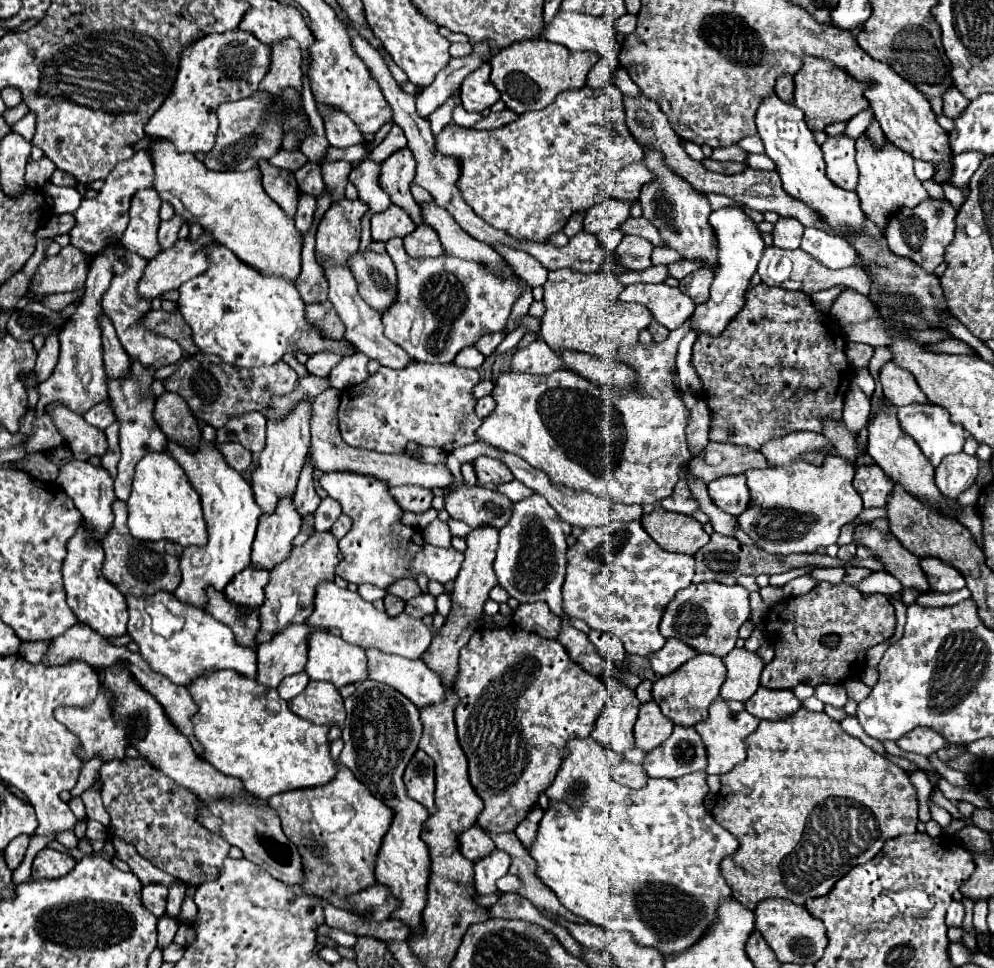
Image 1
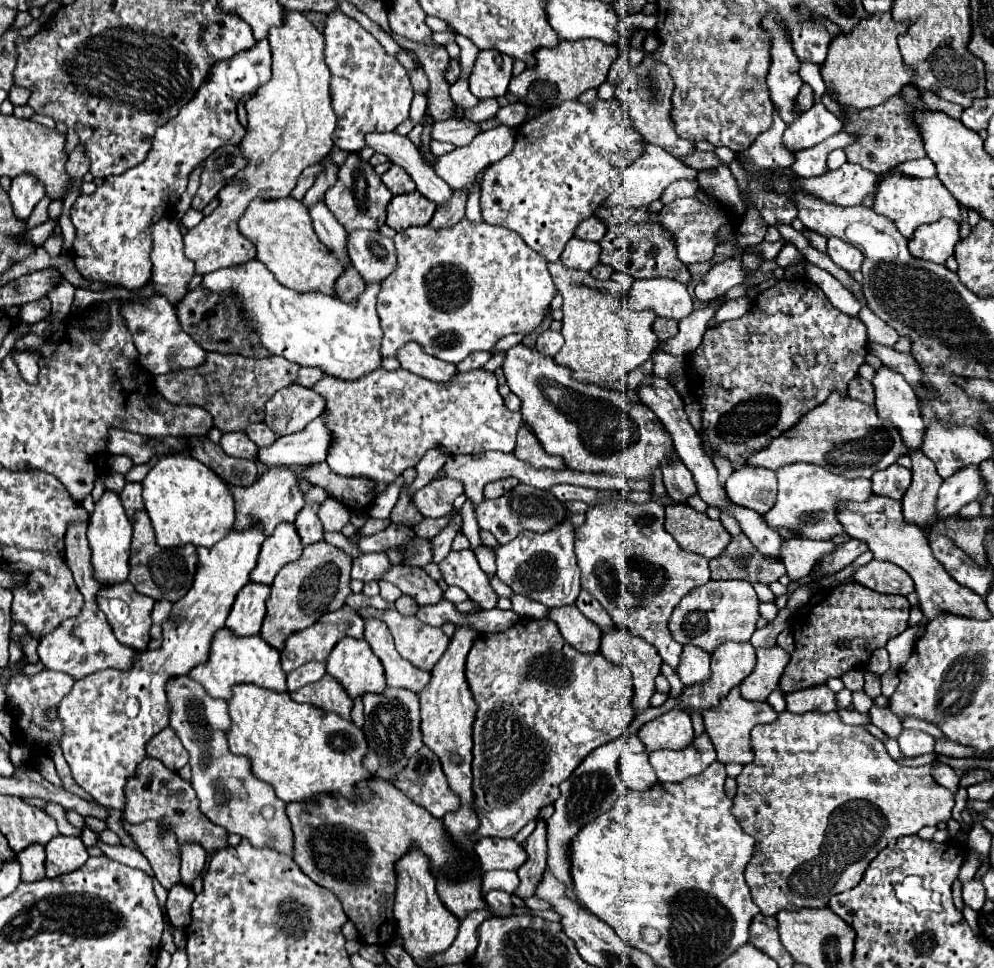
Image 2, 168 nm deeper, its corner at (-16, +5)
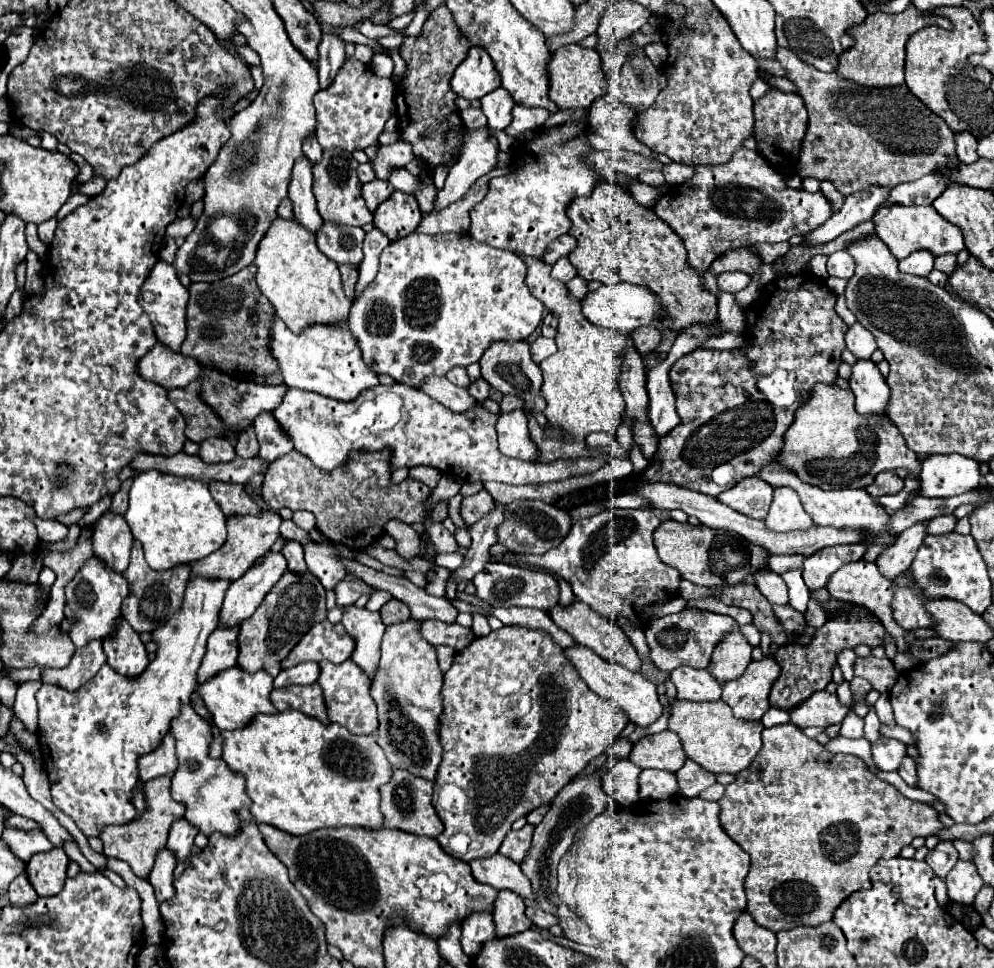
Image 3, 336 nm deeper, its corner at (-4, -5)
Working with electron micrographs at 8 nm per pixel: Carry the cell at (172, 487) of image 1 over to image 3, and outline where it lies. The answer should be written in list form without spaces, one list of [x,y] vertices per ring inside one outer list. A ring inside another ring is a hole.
[[[156,469],[138,473],[132,481],[130,507],[124,519],[134,539],[142,543],[146,563],[154,571],[198,561],[218,551],[226,541],[226,517],[212,499],[208,485]]]

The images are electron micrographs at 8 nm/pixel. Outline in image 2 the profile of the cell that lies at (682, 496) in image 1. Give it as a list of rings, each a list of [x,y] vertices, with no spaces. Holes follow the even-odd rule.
[[[680,461],[662,465],[662,475],[664,475],[664,487],[668,491],[668,497],[674,503],[688,503],[690,497],[698,495],[692,473]]]

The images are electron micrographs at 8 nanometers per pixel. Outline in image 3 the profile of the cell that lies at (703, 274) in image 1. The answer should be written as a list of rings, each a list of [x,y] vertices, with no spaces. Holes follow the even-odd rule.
[[[732,271],[732,273],[722,273],[718,277],[718,289],[728,291],[728,293],[738,293],[744,287],[748,287],[748,283],[752,281],[752,277],[748,273],[742,271]]]

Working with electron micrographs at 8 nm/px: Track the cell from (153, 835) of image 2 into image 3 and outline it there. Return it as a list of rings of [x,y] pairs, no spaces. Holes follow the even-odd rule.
[[[162,775],[162,777],[146,781],[142,785],[142,791],[146,797],[146,811],[138,819],[126,823],[126,825],[106,827],[102,833],[104,855],[126,861],[132,867],[132,871],[142,879],[148,879],[156,853],[166,845],[170,825],[184,815],[184,805],[176,803],[170,795],[170,781],[172,781],[172,775]]]

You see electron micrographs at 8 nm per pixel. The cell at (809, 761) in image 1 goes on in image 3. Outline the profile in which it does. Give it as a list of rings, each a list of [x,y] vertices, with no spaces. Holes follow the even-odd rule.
[[[788,723],[788,725],[776,725],[776,727],[770,727],[770,729],[764,729],[762,731],[762,749],[758,751],[756,759],[750,763],[748,769],[740,771],[736,775],[736,781],[730,783],[726,787],[726,793],[722,795],[722,799],[718,801],[722,811],[720,811],[720,821],[722,821],[722,827],[724,831],[750,855],[752,859],[752,865],[750,865],[750,873],[746,877],[746,897],[748,897],[748,907],[746,911],[754,917],[754,921],[774,933],[778,931],[788,931],[792,927],[798,927],[798,925],[820,925],[820,923],[826,923],[826,921],[832,921],[834,917],[834,911],[840,907],[840,903],[844,899],[848,899],[854,891],[860,891],[860,889],[866,889],[870,887],[870,877],[868,877],[868,871],[872,869],[872,865],[878,861],[878,859],[888,859],[888,857],[896,857],[902,847],[910,845],[914,837],[928,837],[928,835],[934,835],[942,829],[942,823],[938,821],[938,813],[926,805],[926,803],[916,803],[916,801],[910,801],[906,799],[896,787],[892,787],[890,783],[884,783],[882,779],[878,779],[874,773],[868,771],[868,767],[854,755],[832,755],[828,753],[816,739],[810,739],[806,737],[796,725]]]

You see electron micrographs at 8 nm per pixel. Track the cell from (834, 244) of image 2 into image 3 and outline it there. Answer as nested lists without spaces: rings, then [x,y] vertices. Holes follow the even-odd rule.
[[[836,251],[828,257],[828,273],[834,277],[844,277],[850,279],[854,275],[856,263],[846,251]]]

